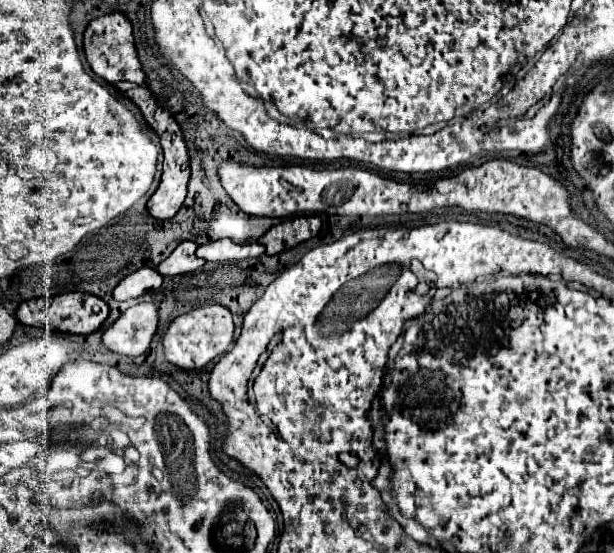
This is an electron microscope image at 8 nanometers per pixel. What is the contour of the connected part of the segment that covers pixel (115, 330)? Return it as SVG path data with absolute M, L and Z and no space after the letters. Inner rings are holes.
M152 302L128 308L102 336L108 350L122 356L140 356L148 350L158 326L158 310Z

